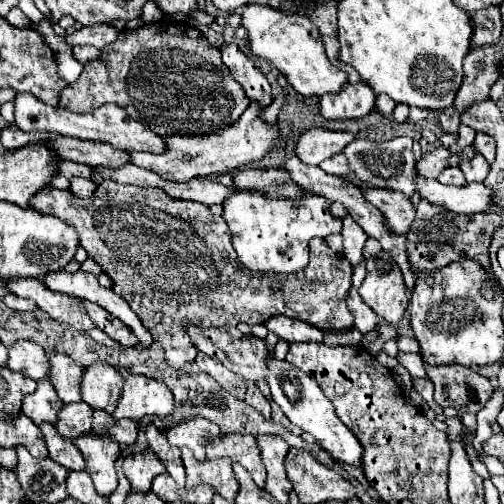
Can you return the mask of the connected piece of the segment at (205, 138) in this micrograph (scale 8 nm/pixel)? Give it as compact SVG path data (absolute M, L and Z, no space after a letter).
M251 103L247 111L239 117L237 123L233 123L227 129L221 129L211 135L169 135L163 137L165 151L163 153L139 153L133 151L131 163L137 167L143 167L147 171L157 173L165 181L189 181L193 177L207 177L207 175L219 175L219 173L233 173L237 167L261 159L277 141L277 125L269 127L259 119L259 107L257 103Z

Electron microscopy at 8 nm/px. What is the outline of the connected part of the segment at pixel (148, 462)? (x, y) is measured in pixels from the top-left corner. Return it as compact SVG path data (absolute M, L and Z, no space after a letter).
M145 449L141 453L133 453L133 455L125 457L123 471L125 471L125 477L129 479L133 491L145 493L151 489L153 477L159 473L165 473L165 465L159 461L159 457L151 449Z

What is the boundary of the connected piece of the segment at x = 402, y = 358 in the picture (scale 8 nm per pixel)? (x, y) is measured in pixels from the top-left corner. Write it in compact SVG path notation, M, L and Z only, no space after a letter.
M399 353L397 361L411 373L411 377L425 377L425 369L423 369L423 359L421 355L411 355L411 353Z

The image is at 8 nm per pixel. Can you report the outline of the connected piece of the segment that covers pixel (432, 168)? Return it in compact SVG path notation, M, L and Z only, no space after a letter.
M437 147L435 151L425 153L417 161L417 171L425 179L437 179L441 175L441 171L447 169L449 165L451 165L451 153L449 153L449 149Z

